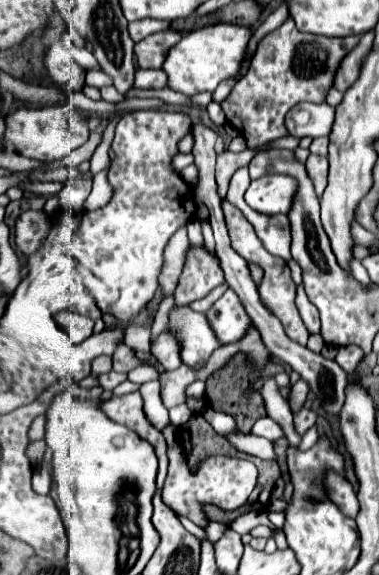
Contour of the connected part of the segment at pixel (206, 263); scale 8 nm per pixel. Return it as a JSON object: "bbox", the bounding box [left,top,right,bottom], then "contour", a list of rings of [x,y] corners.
{"bbox":[174,245,226,305],"contour":[[[190,245],[178,287],[174,291],[176,305],[202,299],[222,283],[226,283],[226,279],[218,257],[212,255],[206,245]]]}

